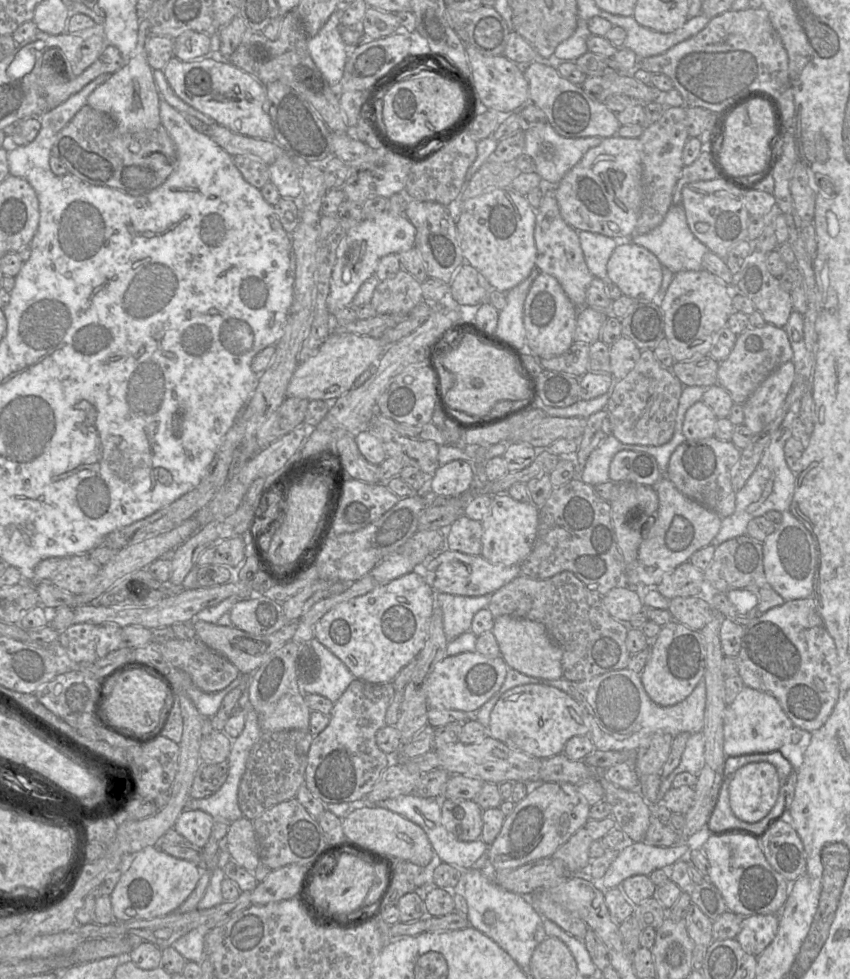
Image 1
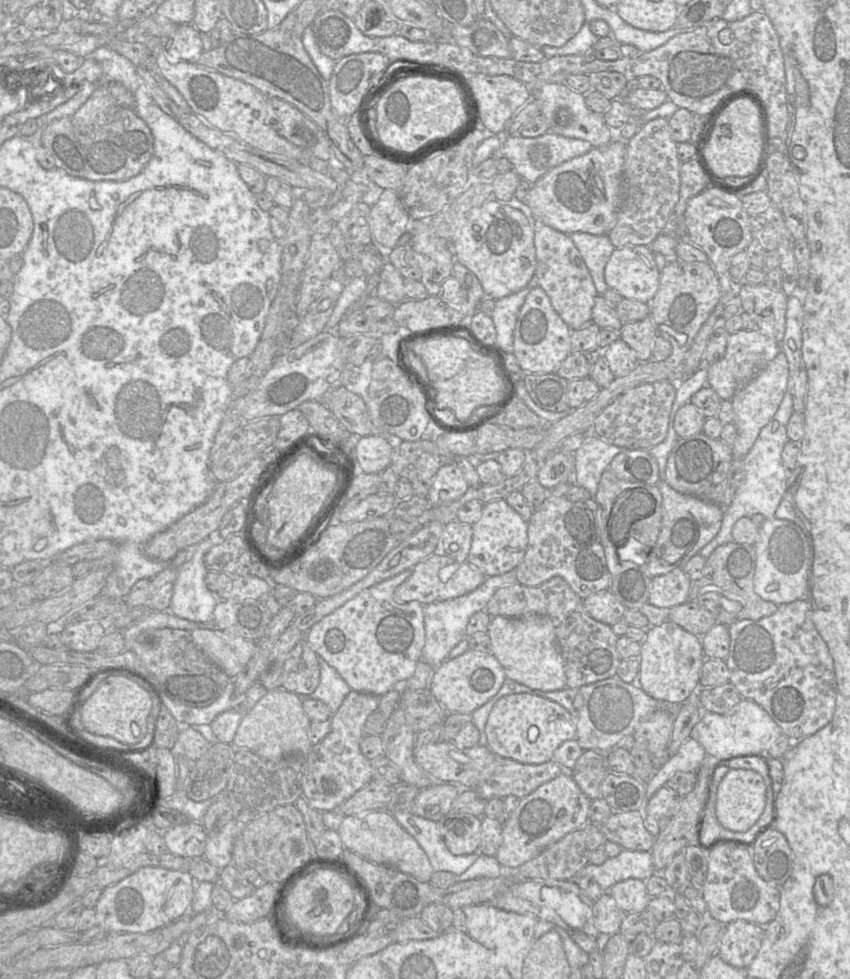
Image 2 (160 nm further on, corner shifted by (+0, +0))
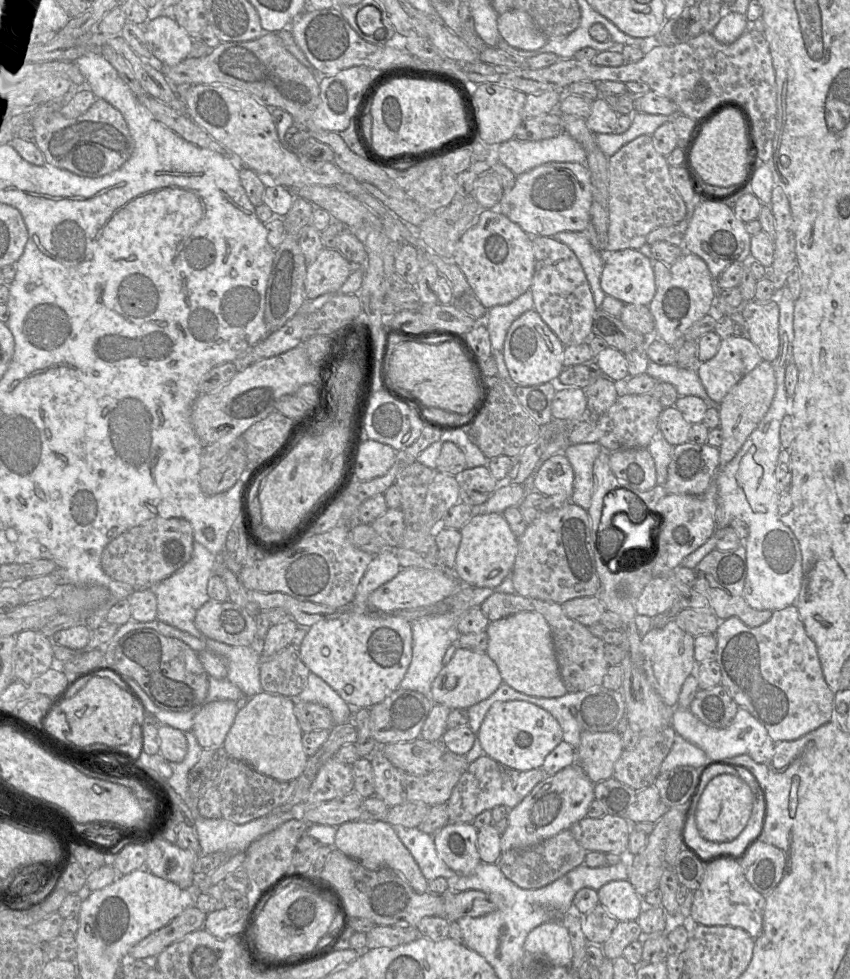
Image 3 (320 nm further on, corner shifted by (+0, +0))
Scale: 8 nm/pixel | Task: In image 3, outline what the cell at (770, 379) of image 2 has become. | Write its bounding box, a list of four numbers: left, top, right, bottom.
[719,360,776,469]

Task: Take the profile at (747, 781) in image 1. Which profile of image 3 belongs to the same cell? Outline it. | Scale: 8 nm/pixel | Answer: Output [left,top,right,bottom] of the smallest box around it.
[695,774,753,842]

